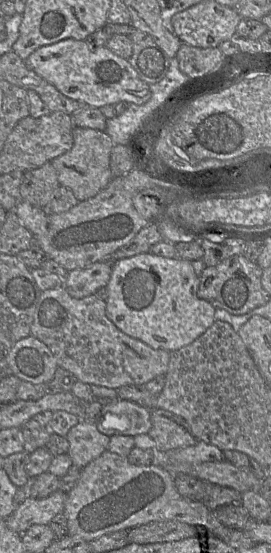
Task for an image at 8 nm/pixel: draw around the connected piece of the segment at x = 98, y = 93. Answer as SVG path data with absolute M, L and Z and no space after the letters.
M67 38L35 50L26 60L27 66L55 86L66 97L101 108L120 101L142 105L151 98L150 85L141 80L127 59L106 46L93 46L86 40Z

